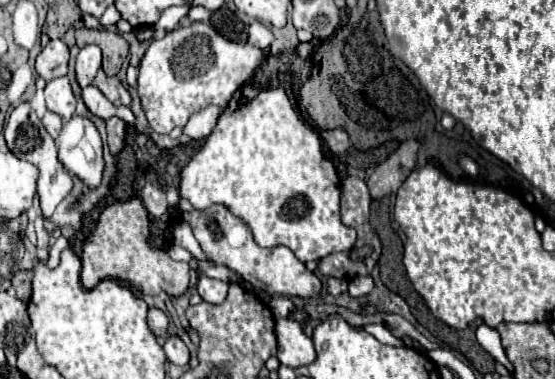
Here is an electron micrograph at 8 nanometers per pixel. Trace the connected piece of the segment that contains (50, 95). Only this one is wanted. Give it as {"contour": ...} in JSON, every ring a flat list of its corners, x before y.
{"contour":[[67,77,51,79,45,87,45,101,49,111,61,115,65,121,71,119,75,113,75,95,71,91,69,79]]}

